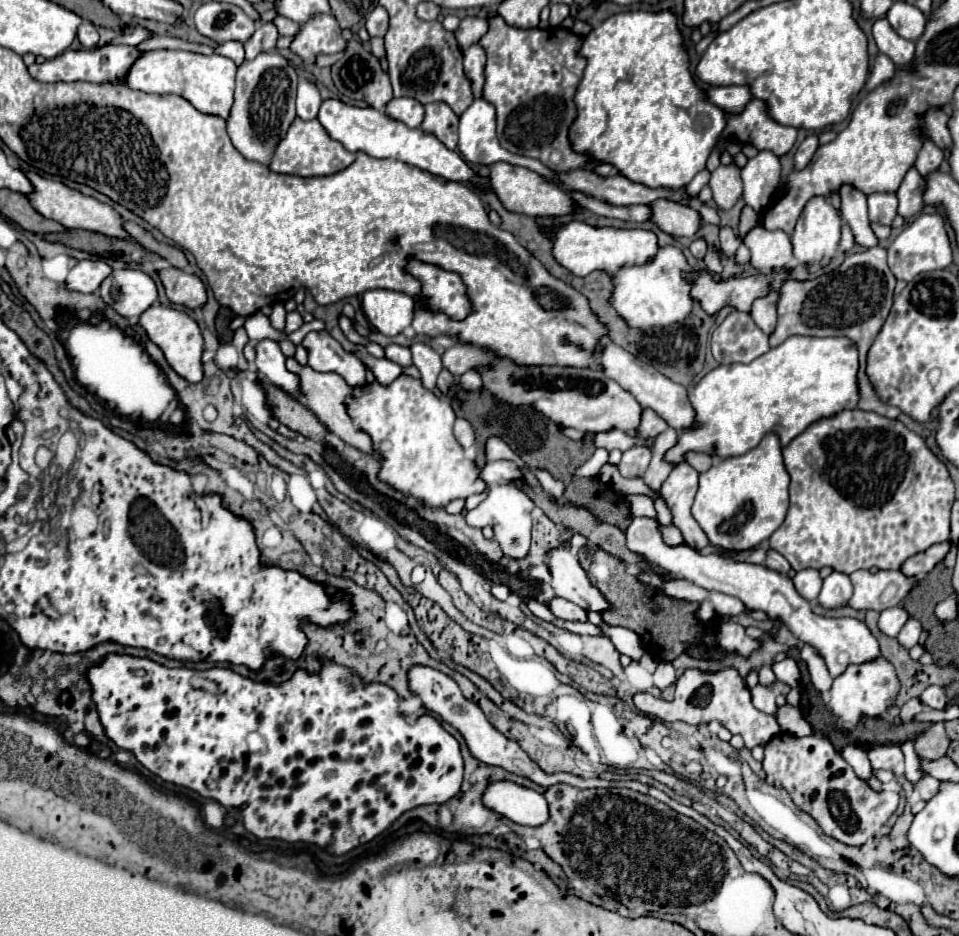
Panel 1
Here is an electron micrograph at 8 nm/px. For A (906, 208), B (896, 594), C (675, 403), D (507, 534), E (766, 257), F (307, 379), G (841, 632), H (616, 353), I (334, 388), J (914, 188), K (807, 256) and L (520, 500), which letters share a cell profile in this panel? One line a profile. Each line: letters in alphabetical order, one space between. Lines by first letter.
A J
B
C H
D L
E
F I
G
K

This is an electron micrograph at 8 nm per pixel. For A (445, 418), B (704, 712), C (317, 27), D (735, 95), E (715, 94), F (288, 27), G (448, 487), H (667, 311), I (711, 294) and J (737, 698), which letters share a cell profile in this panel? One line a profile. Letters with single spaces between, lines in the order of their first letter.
A G
B J
C
D E
F
H
I

